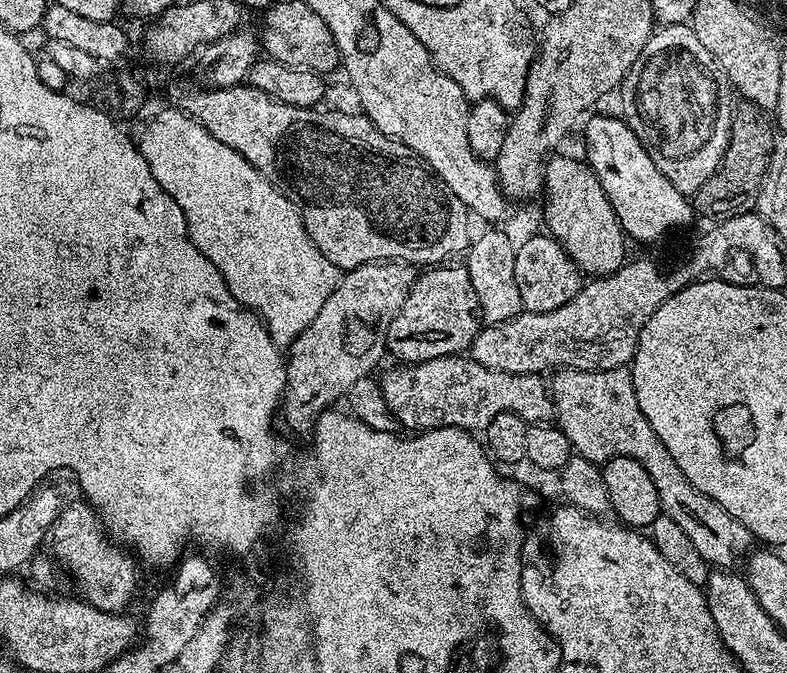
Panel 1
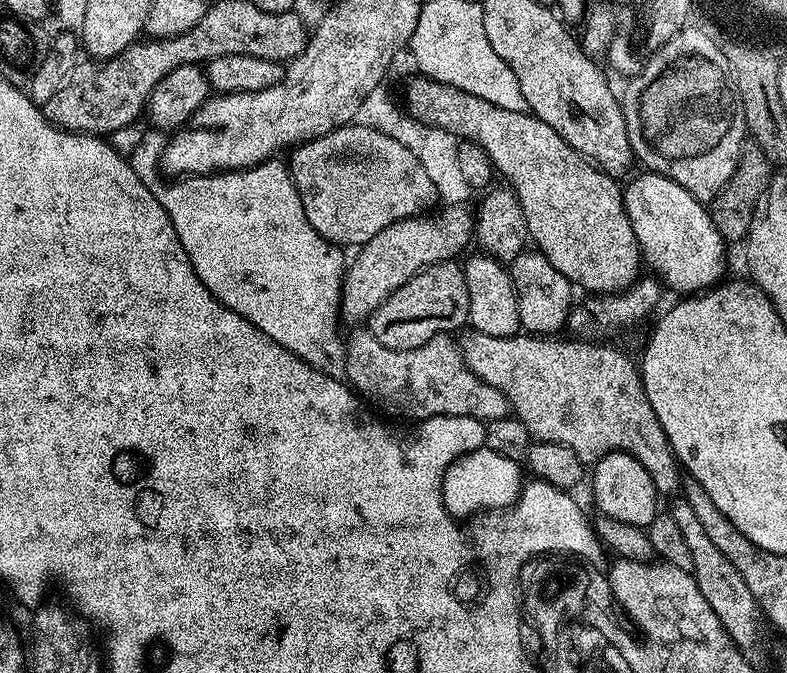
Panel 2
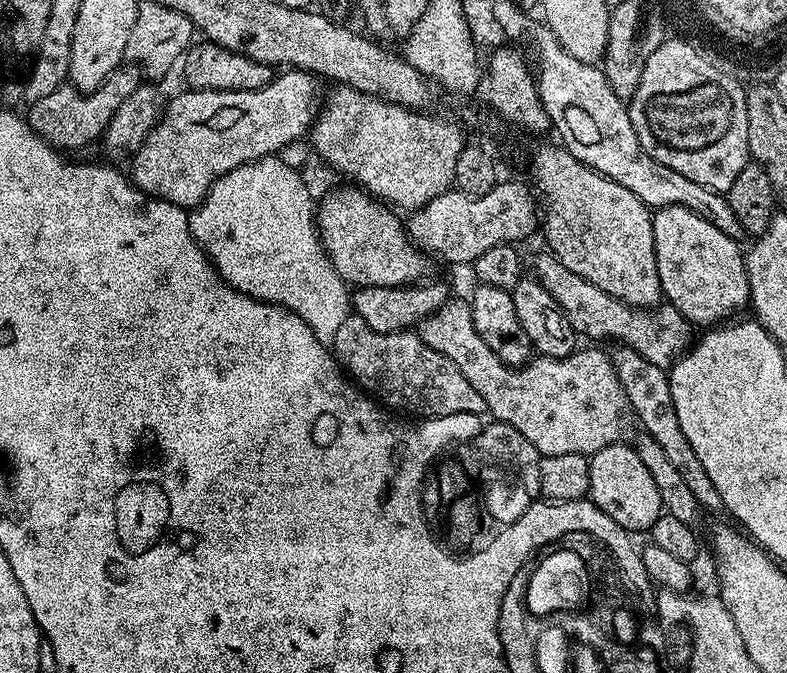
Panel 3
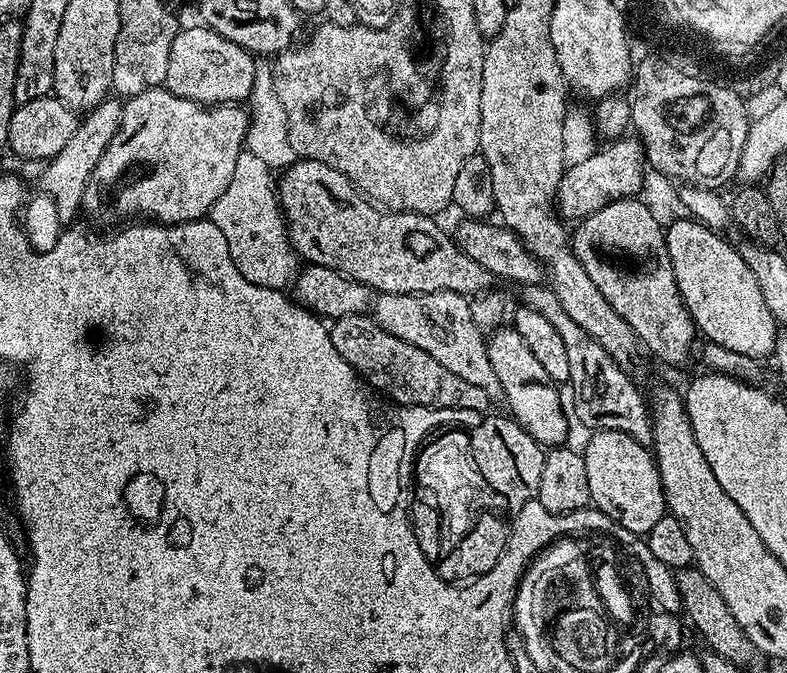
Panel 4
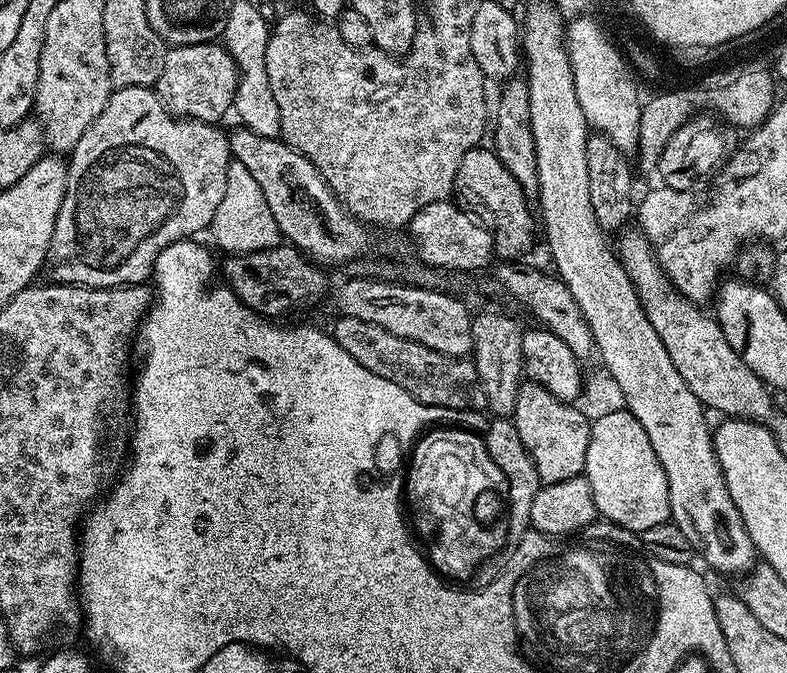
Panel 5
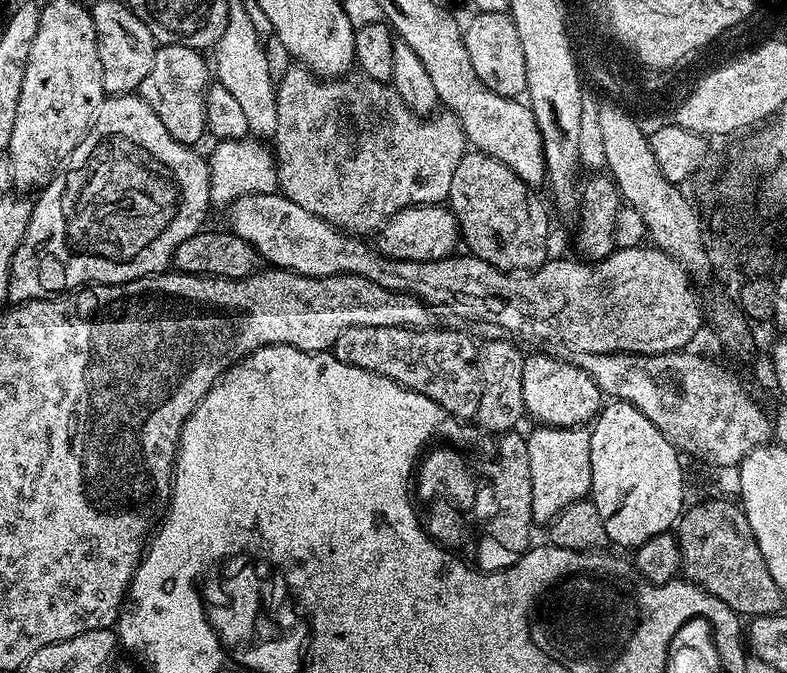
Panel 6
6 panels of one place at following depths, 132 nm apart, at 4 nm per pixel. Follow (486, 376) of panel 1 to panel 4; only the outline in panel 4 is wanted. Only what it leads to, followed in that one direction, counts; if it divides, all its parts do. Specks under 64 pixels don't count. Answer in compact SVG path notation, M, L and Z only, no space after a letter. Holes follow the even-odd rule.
M350 314L333 320L328 333L334 342L334 350L338 350L338 354L342 358L346 358L346 362L350 362L350 366L360 375L360 379L375 391L377 388L380 392L388 392L389 401L401 406L457 408L458 410L478 410L483 413L489 411L490 401L486 390L481 390L479 386L473 386L472 383L465 382L463 378L458 378L458 374L446 370L446 366L442 366L442 362L438 362L438 358L430 358L430 354L426 354L426 350L422 350L410 342L402 342L402 338L394 338L394 334L382 330L382 326L378 326L378 322L373 320L371 315Z

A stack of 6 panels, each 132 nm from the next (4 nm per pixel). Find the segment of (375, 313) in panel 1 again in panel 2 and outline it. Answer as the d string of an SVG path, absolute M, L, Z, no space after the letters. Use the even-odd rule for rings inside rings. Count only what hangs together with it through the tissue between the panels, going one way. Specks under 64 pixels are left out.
M448 206L437 220L413 218L400 220L394 226L382 230L359 249L356 261L347 265L344 286L340 290L340 315L345 321L367 321L372 311L386 298L401 288L410 278L425 268L434 267L444 261L455 261L459 252L470 244L470 216L467 207Z

